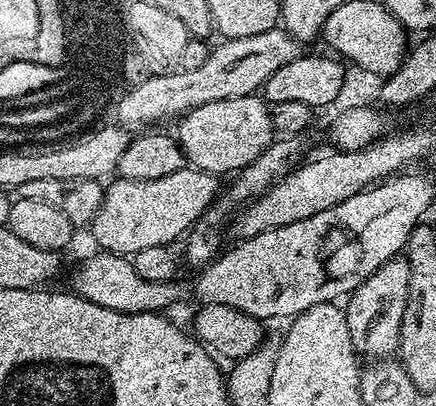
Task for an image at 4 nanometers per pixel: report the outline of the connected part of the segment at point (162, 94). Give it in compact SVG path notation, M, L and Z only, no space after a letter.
M283 27L276 29L268 29L267 31L259 31L259 35L247 35L246 37L230 37L220 42L222 45L214 44L209 50L207 60L204 61L199 67L191 67L190 69L178 68L176 71L165 72L159 74L156 77L149 77L144 81L144 84L135 86L132 92L121 95L120 100L116 102L115 108L117 107L117 117L122 126L134 127L133 125L145 125L141 127L149 127L152 121L159 121L163 117L169 117L175 113L176 115L184 115L189 112L190 109L195 107L203 107L203 103L215 103L219 99L239 99L240 97L252 97L267 83L267 79L271 79L271 75L275 75L275 71L279 71L279 67L283 67L283 63L291 63L295 59L299 59L303 55L302 42L295 40L291 34L289 34Z

